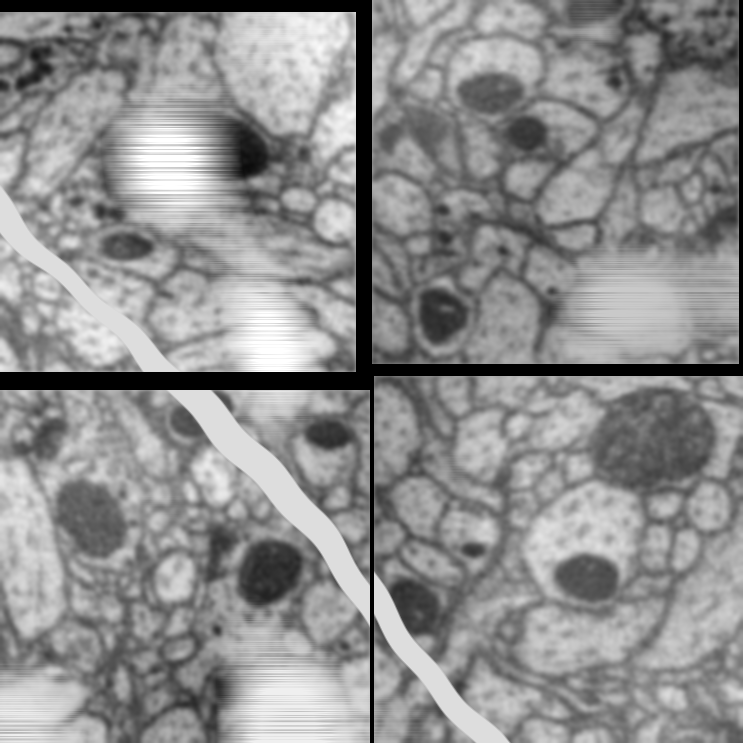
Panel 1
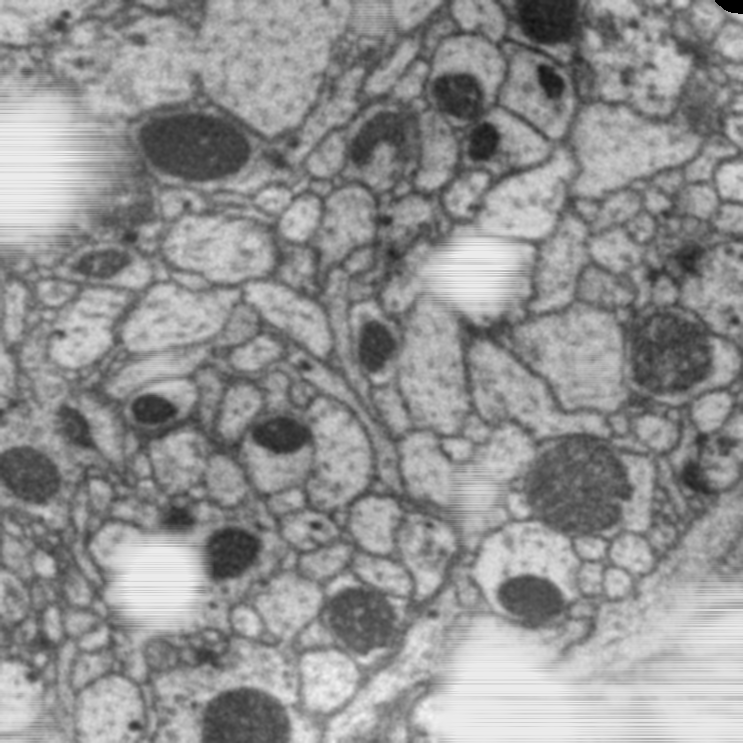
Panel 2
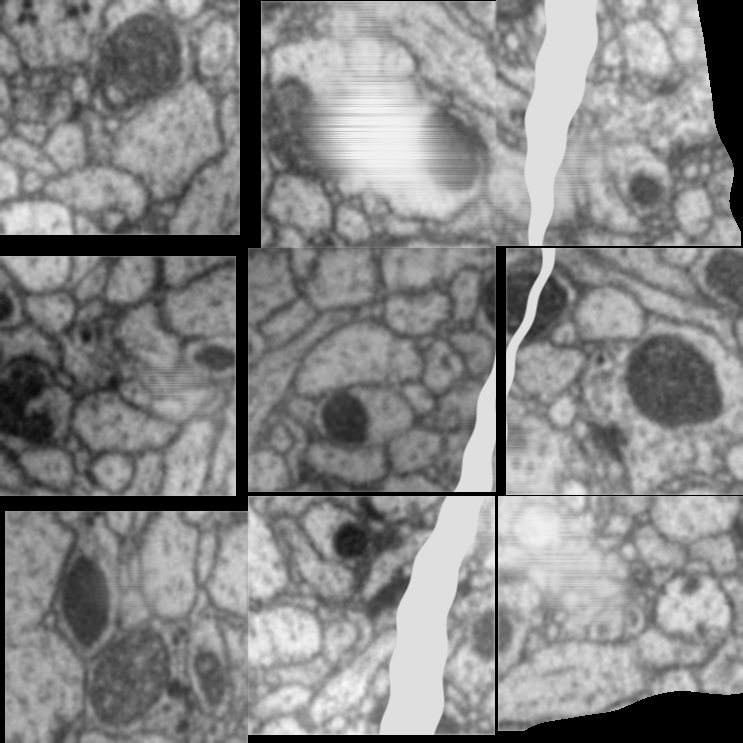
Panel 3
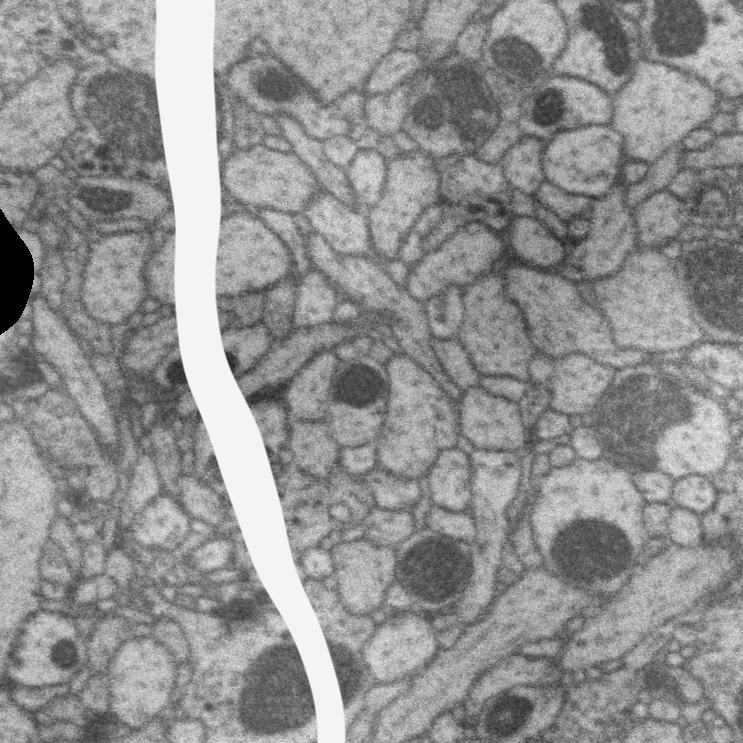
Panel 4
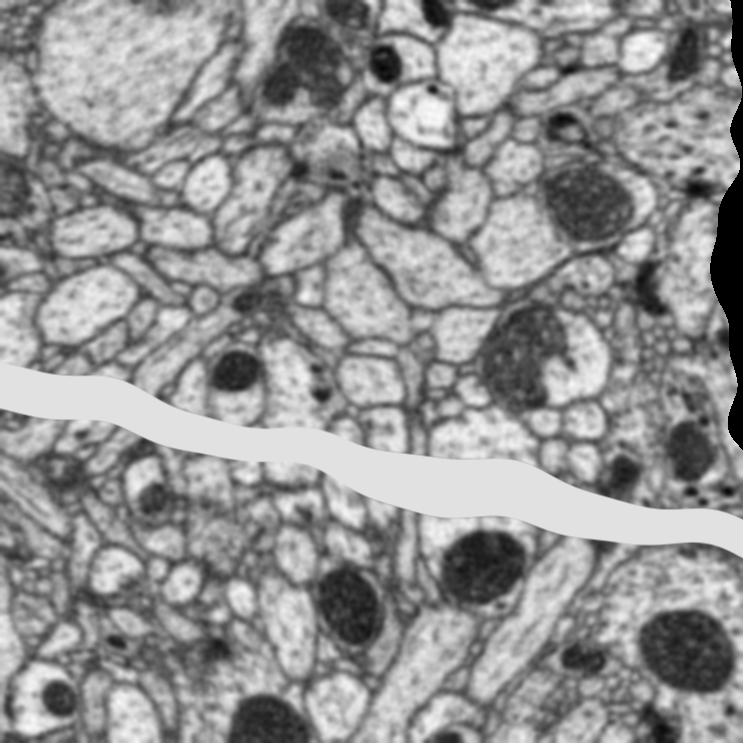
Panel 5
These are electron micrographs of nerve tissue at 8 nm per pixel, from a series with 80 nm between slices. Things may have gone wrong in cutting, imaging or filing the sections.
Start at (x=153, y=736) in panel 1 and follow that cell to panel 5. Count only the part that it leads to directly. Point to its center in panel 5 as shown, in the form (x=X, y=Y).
(x=135, y=730)

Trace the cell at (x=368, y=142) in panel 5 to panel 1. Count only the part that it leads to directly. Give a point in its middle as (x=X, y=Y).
(x=522, y=181)

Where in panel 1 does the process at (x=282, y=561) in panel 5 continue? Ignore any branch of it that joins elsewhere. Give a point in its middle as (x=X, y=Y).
(x=385, y=539)

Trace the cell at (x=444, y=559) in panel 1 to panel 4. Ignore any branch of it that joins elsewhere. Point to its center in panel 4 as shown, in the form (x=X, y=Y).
(x=462, y=527)

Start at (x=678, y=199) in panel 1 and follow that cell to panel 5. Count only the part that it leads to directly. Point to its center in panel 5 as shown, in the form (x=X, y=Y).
(x=515, y=165)

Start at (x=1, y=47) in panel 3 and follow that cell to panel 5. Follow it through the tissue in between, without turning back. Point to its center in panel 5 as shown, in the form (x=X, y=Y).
(x=612, y=102)

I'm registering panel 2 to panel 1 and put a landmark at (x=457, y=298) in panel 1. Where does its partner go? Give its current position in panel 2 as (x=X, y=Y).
(x=386, y=315)

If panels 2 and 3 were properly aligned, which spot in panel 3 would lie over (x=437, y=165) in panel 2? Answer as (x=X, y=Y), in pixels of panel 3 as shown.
(x=24, y=343)

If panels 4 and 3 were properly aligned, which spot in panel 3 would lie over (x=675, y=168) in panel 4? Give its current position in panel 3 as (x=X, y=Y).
(x=26, y=146)

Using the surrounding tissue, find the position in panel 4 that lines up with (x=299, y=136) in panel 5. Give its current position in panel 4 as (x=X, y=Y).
(x=441, y=171)

